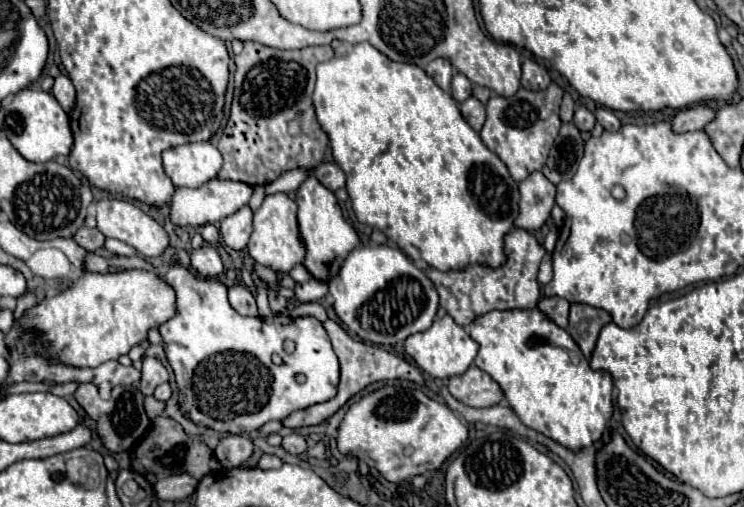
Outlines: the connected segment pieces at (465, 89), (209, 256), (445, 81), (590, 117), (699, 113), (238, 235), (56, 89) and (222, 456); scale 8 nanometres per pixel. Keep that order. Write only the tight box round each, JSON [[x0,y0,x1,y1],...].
[[451,73,473,103],[191,245,223,279],[427,61,451,91],[573,107,595,131],[671,105,715,133],[219,205,253,251],[53,75,75,113],[215,435,253,469]]

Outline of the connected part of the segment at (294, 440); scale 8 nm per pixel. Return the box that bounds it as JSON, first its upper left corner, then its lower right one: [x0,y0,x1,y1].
[283,433,307,455]

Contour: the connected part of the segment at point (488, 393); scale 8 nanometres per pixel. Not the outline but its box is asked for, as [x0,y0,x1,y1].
[447,365,503,407]

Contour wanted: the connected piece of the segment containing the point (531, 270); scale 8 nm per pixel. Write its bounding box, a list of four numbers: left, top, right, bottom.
[425,229,545,325]

